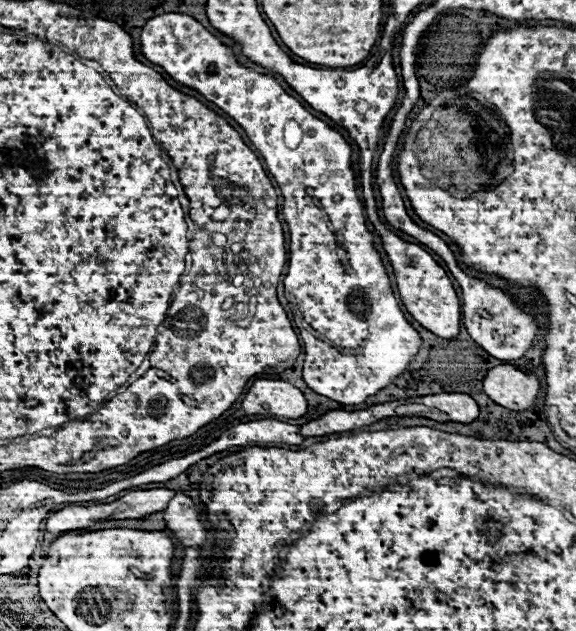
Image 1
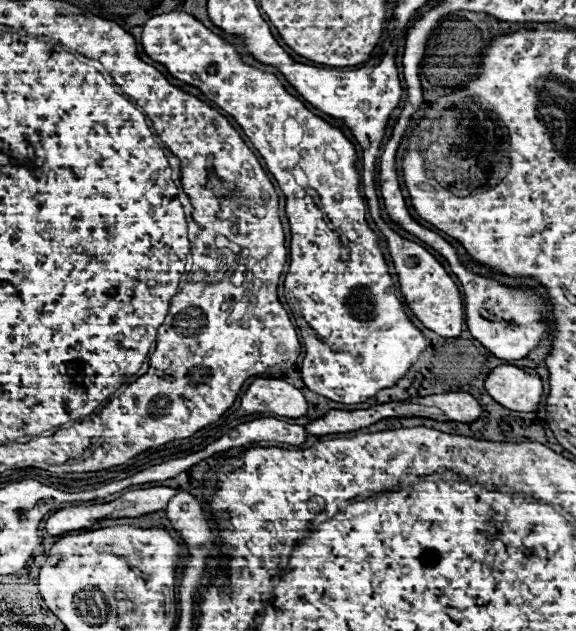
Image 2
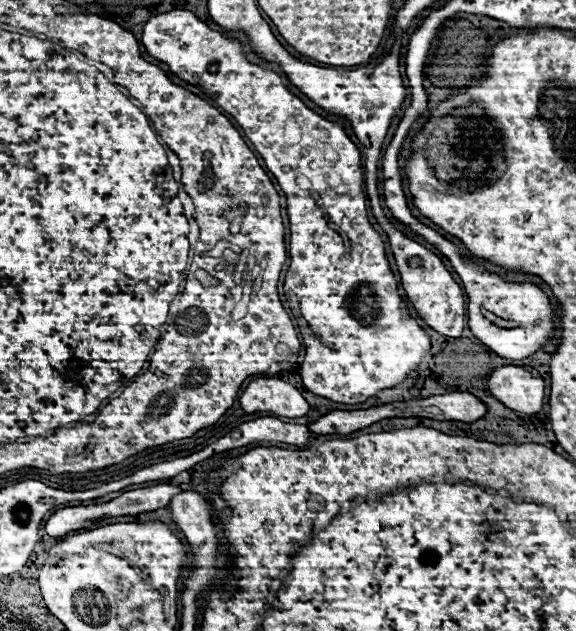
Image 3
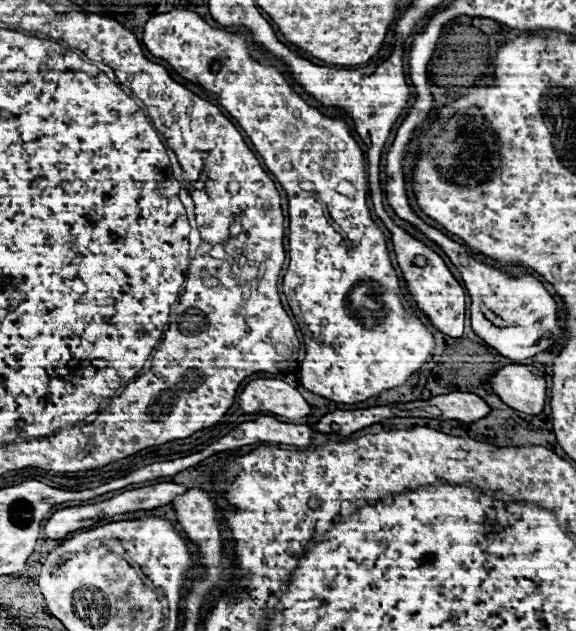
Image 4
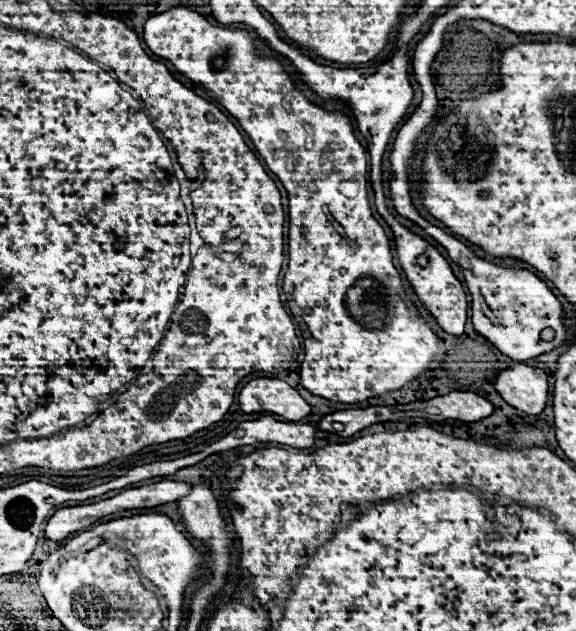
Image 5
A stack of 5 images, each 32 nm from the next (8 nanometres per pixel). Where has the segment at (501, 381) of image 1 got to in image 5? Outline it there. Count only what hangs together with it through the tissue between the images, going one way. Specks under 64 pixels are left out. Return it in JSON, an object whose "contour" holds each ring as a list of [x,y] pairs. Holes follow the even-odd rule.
{"contour":[[[516,364],[498,374],[496,390],[510,406],[526,414],[540,414],[548,402],[548,374],[540,368]]]}

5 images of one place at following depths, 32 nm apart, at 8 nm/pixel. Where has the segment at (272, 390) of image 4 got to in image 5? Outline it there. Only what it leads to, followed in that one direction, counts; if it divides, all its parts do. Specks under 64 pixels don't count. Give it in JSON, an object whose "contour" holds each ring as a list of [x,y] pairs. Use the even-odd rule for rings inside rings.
{"contour":[[[278,378],[250,380],[242,388],[238,402],[246,414],[274,412],[288,420],[300,420],[310,414],[310,406],[304,402],[304,398],[290,384]]]}

